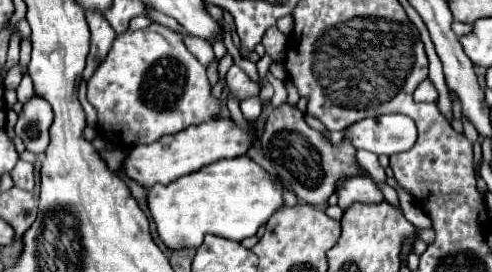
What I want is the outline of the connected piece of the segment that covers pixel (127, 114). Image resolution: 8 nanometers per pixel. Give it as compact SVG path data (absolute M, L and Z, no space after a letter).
M149 26L137 32L123 32L115 38L109 56L97 66L87 80L87 100L97 110L97 130L115 146L127 150L135 144L151 144L165 134L177 134L191 124L213 120L221 112L219 100L211 94L211 84L205 74L205 66L185 48L179 34L169 28Z

